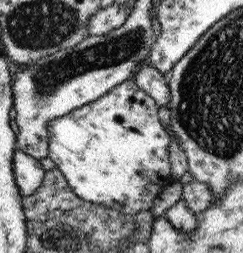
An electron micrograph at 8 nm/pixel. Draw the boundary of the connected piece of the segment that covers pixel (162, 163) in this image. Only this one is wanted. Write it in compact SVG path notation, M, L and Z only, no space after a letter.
M128 79L92 103L48 123L49 158L78 197L90 203L106 205L106 208L116 209L126 215L150 210L159 193L174 182L168 156L173 135L164 128L158 112L159 106L154 98L140 89L134 79Z

